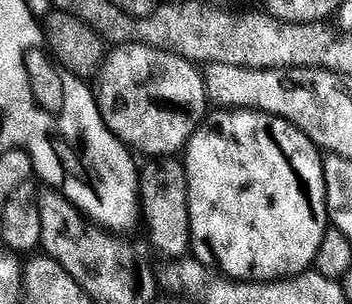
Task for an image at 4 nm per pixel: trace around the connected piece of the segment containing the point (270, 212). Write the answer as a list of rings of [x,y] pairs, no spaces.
[[[239,109],[236,111],[213,111],[201,122],[196,133],[193,134],[188,145],[183,150],[183,164],[187,183],[189,184],[189,235],[191,249],[196,260],[208,262],[209,249],[217,260],[217,265],[226,274],[226,278],[250,283],[264,283],[280,281],[286,277],[296,277],[306,272],[314,264],[324,235],[331,228],[328,211],[328,199],[325,197],[324,167],[322,154],[312,139],[303,131],[299,131],[289,121],[276,117],[270,113],[263,113],[256,109]]]

